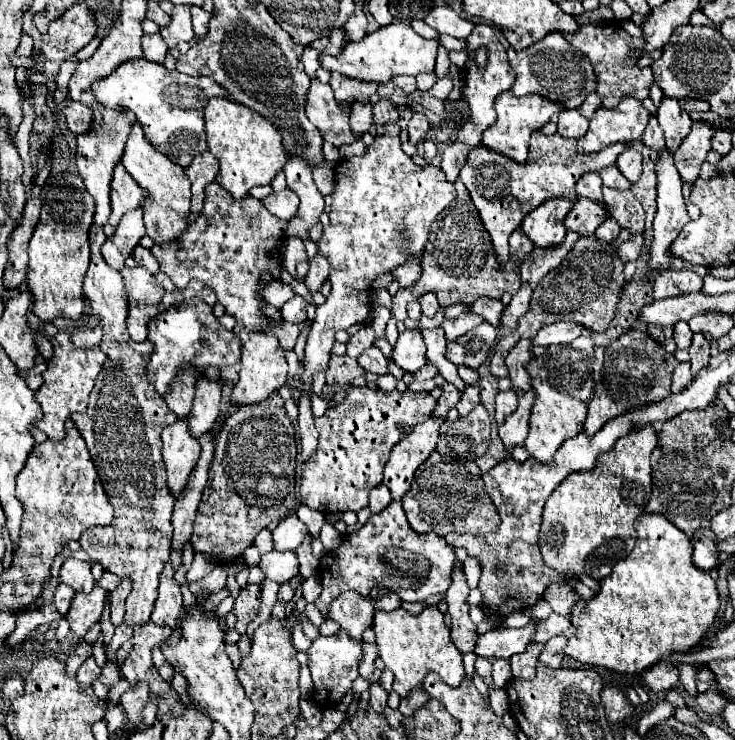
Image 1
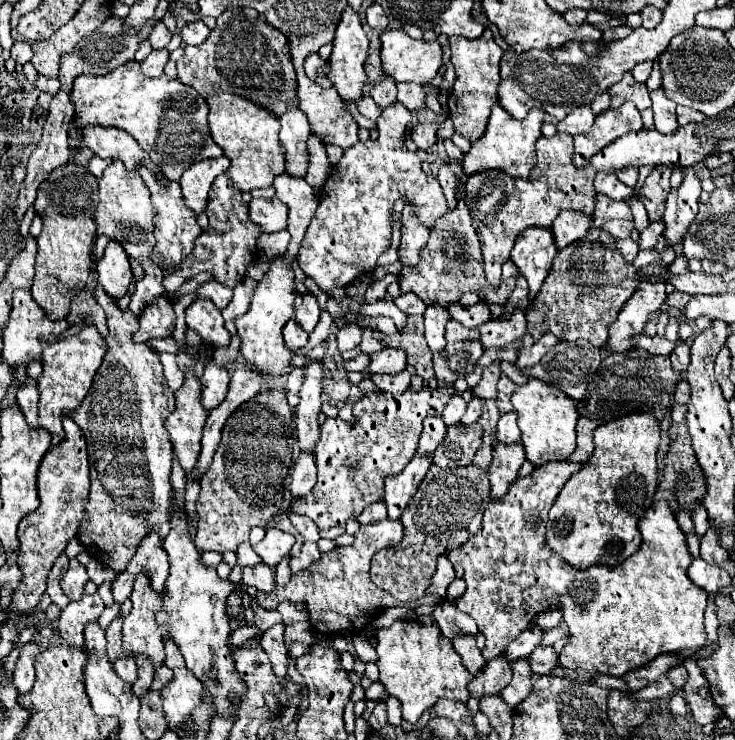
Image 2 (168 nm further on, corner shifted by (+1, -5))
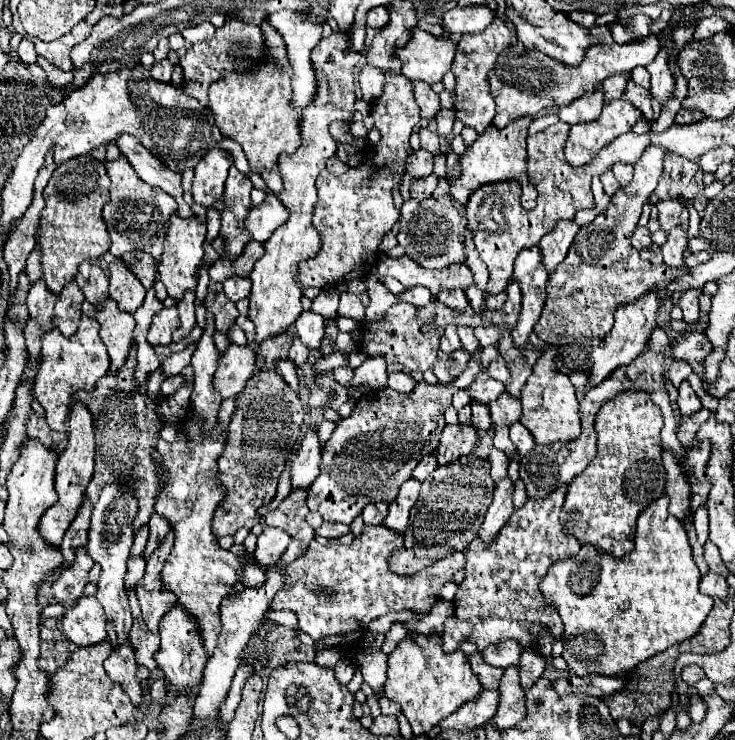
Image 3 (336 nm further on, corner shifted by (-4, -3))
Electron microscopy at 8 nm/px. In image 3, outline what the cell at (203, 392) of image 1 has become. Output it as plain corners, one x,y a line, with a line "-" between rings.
231,344
227,352
219,358
213,386
221,394
221,398
233,398
243,388
245,382
255,372
255,352
247,346

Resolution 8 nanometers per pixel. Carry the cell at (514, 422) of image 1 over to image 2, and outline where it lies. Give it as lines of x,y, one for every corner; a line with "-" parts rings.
498,444
494,448
494,458
490,464
490,486
492,486
492,500
500,500
504,492
508,492
512,480
518,478
518,470
524,464
524,448
522,444

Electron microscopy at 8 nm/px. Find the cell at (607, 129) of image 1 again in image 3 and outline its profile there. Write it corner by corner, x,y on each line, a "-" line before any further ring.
613,100
605,104
597,120
571,126
565,142
567,162
571,166
585,166
617,136
631,132
639,120
643,120
641,110
627,100

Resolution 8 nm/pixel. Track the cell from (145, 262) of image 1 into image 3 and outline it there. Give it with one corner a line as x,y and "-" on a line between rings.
129,252
129,254
123,254
121,260
137,274
137,278
141,280
141,284
145,288
153,286
153,280
157,276
157,266
155,266
155,260
149,254
145,254
145,252

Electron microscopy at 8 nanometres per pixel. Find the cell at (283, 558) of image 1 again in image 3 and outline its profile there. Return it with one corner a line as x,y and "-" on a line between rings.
249,564
249,566
243,568
243,574
241,574
241,582
243,582
243,586
247,586
247,588
263,586
265,580
267,580
267,574
265,574
259,566

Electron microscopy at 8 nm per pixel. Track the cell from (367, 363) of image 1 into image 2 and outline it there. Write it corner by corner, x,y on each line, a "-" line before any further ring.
406,370
400,374
374,374
370,378
380,392
390,394
402,394
410,386
410,374

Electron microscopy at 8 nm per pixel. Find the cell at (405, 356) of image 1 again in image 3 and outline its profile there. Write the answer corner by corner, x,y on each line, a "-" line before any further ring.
373,356
373,358
367,358
359,368
355,368
351,386
361,386
361,384
367,384
369,388
385,386
385,358

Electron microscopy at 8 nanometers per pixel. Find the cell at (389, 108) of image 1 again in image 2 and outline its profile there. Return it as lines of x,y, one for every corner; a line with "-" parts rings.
382,76
374,82
370,94
380,108
386,108
396,102
396,82
392,80
392,76

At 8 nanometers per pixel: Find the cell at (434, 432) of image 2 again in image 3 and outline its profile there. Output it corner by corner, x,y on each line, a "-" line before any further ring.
431,452
431,454
427,454
427,456
421,458
421,462
417,464
417,468
413,470
413,478
425,480
425,478
429,478
429,474
431,474
435,468
437,468
437,458
435,458
435,452

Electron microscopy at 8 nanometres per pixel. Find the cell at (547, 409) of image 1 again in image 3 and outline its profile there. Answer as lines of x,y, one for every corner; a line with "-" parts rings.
549,348
543,352
543,356
535,362
533,374
529,376
527,384
521,390
521,404
523,404
523,414
521,414
521,424
533,434
535,444
553,444
553,442
571,442
581,434
579,426
579,400
575,394
575,386
571,384
569,376
557,372
553,364
555,350

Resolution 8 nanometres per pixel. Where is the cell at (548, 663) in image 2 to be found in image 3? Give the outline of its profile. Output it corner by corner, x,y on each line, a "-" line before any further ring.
525,650
521,654
519,662
519,676
521,676
521,686
527,690
533,686
533,682
545,672
545,656
537,650

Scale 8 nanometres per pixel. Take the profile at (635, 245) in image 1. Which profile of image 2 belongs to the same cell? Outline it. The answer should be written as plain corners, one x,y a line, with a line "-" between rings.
654,220
648,224
646,230
640,232
640,248
646,250
646,248
654,248
658,244
658,238
662,236
664,232
664,220

